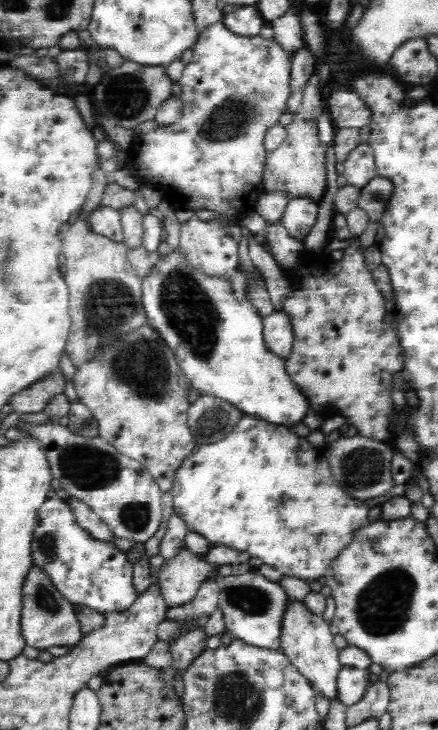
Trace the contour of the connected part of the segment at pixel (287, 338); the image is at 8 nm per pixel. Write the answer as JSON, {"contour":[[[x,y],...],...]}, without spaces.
{"contour":[[[277,311],[263,319],[263,339],[272,354],[280,358],[291,355],[293,337],[292,323],[286,313]]]}

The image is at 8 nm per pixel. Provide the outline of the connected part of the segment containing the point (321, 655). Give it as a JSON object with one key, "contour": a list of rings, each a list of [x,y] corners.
{"contour":[[[288,601],[284,609],[281,622],[281,651],[290,659],[290,662],[310,681],[310,685],[321,696],[328,700],[337,699],[337,674],[339,673],[339,649],[334,645],[333,635],[328,623],[322,615],[315,615],[308,611],[303,601]]]}

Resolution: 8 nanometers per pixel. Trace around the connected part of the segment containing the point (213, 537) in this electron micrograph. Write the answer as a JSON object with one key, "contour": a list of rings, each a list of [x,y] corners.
{"contour":[[[242,414],[236,426],[224,438],[207,445],[197,445],[188,454],[188,458],[184,458],[184,462],[181,462],[180,466],[177,467],[170,493],[173,496],[174,513],[184,519],[189,532],[202,534],[203,539],[212,545],[226,545],[240,552],[248,553],[252,558],[260,558],[262,562],[273,566],[283,576],[292,576],[308,582],[324,576],[324,572],[332,560],[355,538],[356,530],[362,527],[362,522],[366,523],[366,514],[370,509],[364,504],[366,500],[352,498],[351,495],[339,489],[322,449],[315,447],[306,440],[306,437],[296,435],[290,427],[274,425],[248,414]]]}

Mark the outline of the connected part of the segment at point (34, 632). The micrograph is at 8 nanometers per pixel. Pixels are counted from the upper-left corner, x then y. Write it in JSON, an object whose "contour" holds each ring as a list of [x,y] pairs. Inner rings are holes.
{"contour":[[[30,566],[24,580],[23,609],[21,614],[21,633],[25,645],[46,650],[50,646],[76,646],[81,635],[79,619],[76,618],[75,606],[60,594],[47,574],[38,566]]]}

